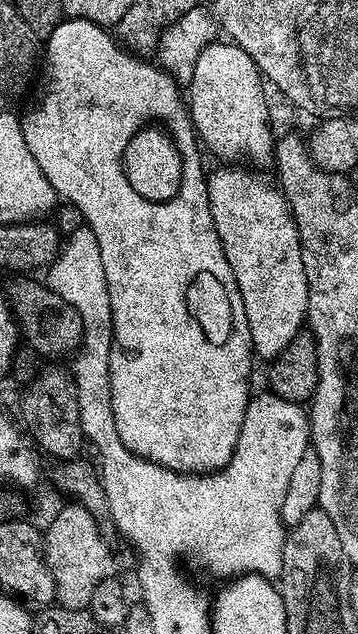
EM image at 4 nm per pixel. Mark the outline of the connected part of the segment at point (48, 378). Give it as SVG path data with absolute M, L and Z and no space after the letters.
M60 365L50 366L53 367L50 370L42 369L34 382L22 389L25 391L21 394L20 421L38 451L46 450L53 460L73 460L80 455L77 453L81 450L81 442L83 443L79 405L76 403L76 384L71 373L65 370L63 372L57 367Z

